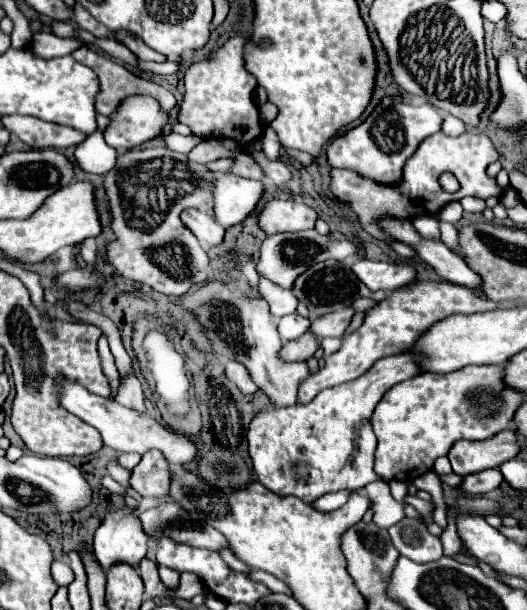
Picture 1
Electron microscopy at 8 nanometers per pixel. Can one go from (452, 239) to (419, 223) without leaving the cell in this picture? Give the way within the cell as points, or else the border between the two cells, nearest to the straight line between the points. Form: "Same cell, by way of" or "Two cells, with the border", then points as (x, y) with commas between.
Two cells, with the border (435, 217), (439, 224), (441, 241)

